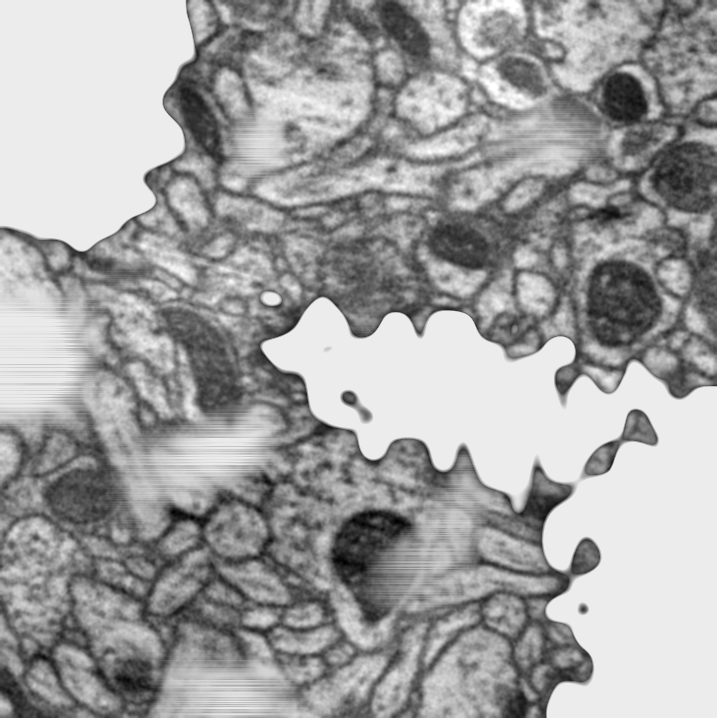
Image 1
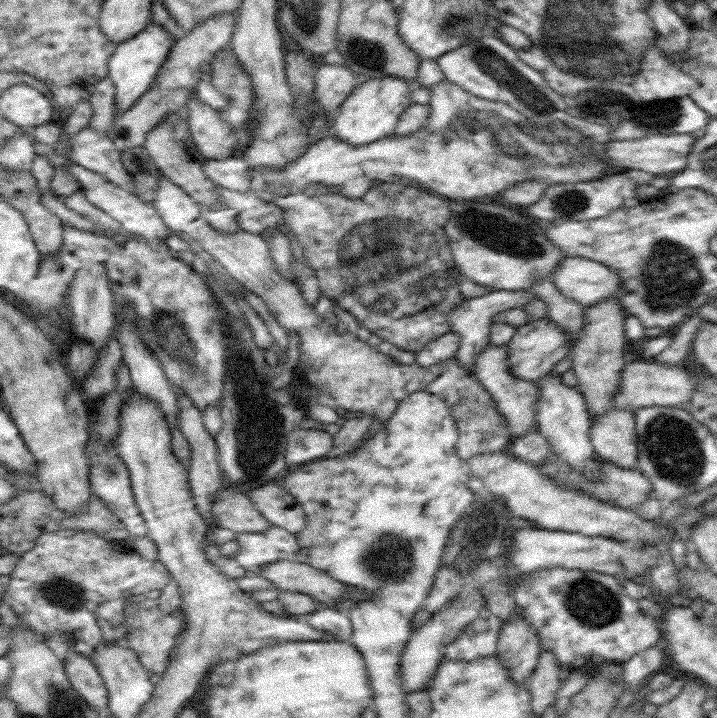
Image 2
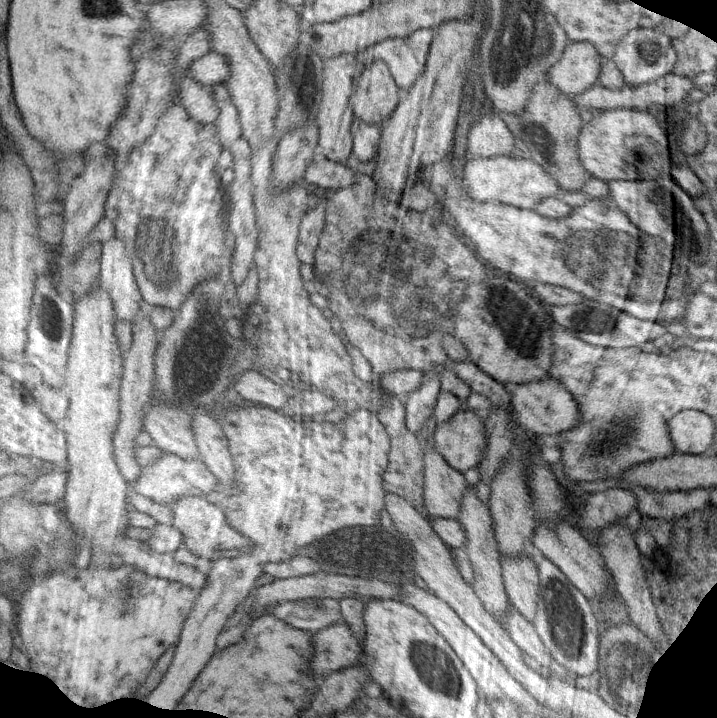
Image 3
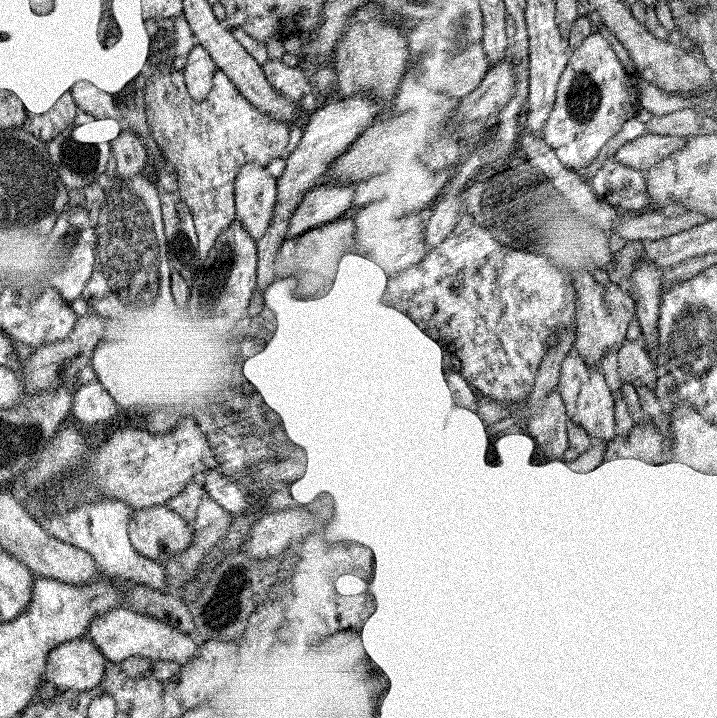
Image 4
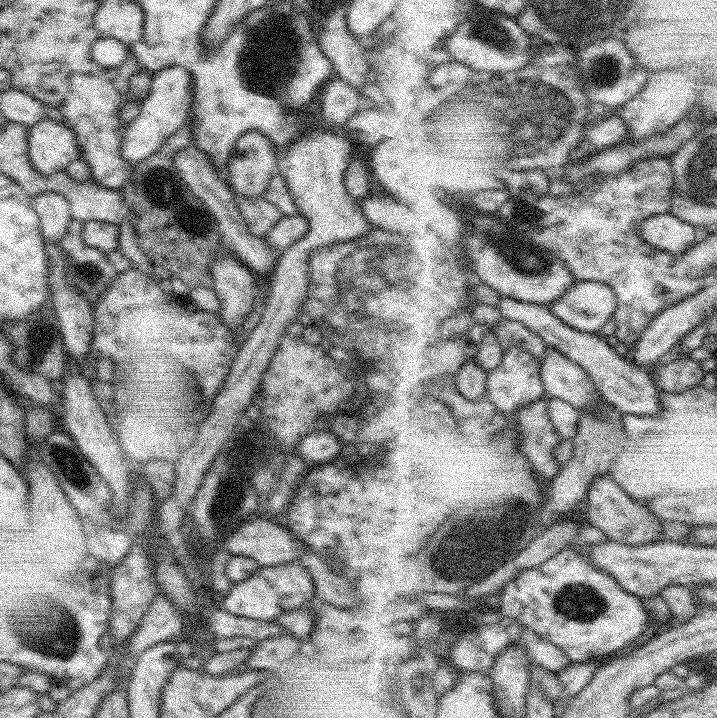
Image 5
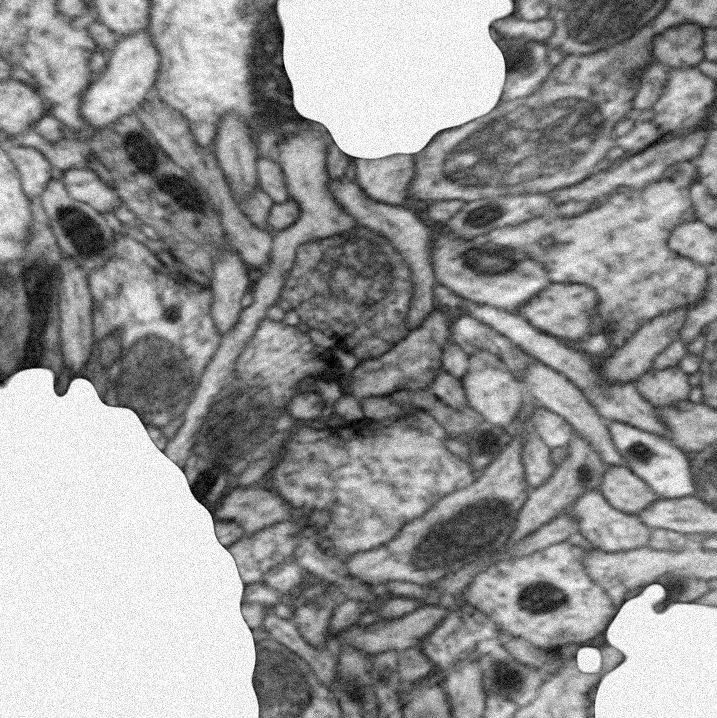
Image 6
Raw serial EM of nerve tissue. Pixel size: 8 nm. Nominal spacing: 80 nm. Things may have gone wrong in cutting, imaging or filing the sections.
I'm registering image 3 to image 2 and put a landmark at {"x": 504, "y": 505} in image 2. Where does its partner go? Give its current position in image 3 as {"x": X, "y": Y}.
{"x": 402, "y": 551}

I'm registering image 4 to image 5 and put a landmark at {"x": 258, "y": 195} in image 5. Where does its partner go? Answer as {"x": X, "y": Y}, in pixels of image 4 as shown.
{"x": 193, "y": 522}

